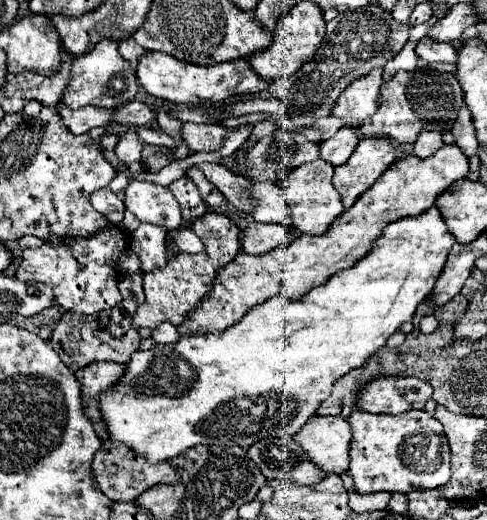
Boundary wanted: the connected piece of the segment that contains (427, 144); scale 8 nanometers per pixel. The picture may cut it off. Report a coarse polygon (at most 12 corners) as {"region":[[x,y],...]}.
{"region":[[421,130],[415,150],[435,154],[443,146],[441,134]]}

